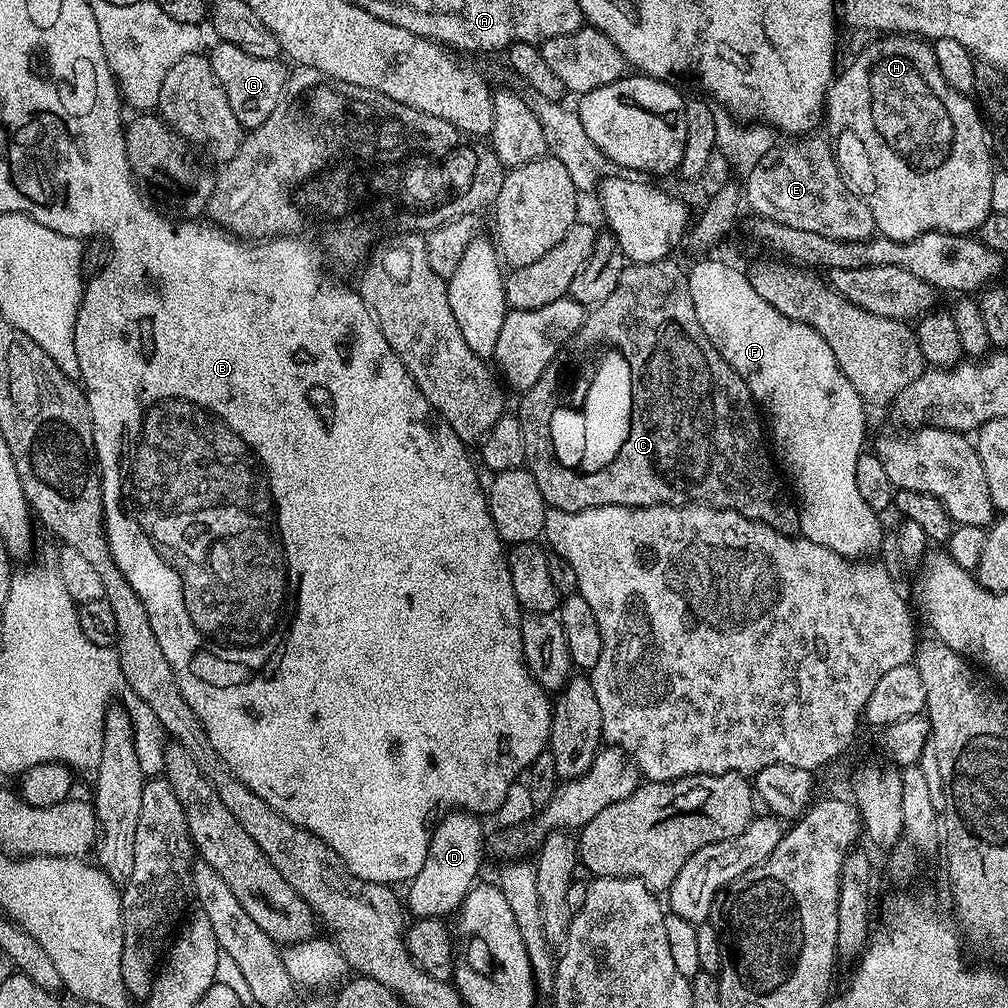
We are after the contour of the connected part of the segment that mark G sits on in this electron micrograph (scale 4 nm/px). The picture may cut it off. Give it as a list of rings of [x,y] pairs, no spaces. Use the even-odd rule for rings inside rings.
[[[216,42],[212,49],[207,49],[206,55],[210,70],[226,94],[226,102],[230,102],[230,110],[234,110],[234,118],[238,118],[241,128],[251,130],[265,122],[278,105],[289,69],[283,68],[279,59],[254,58],[254,54],[246,54],[238,46],[223,42]]]

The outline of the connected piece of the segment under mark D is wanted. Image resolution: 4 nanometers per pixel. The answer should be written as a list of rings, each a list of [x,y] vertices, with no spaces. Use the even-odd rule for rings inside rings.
[[[453,810],[433,827],[426,862],[422,862],[422,870],[418,870],[418,874],[407,885],[406,908],[413,917],[422,920],[451,917],[477,883],[476,875],[484,860],[484,848],[486,852],[484,828],[480,820],[479,815]]]

